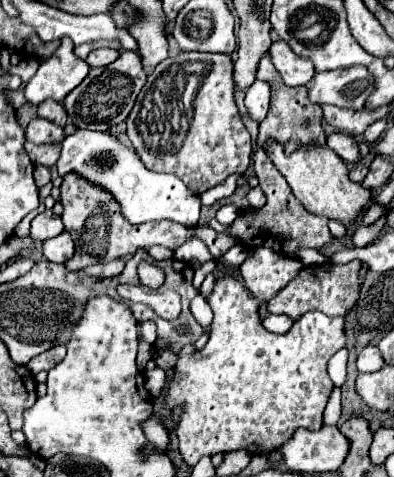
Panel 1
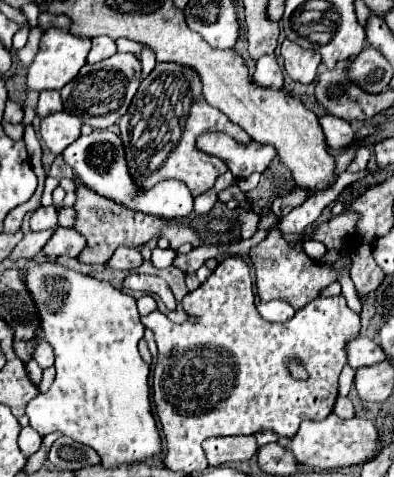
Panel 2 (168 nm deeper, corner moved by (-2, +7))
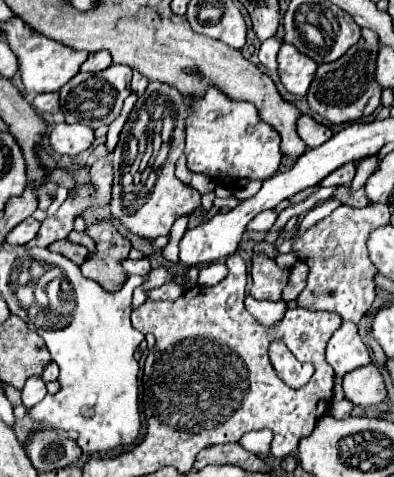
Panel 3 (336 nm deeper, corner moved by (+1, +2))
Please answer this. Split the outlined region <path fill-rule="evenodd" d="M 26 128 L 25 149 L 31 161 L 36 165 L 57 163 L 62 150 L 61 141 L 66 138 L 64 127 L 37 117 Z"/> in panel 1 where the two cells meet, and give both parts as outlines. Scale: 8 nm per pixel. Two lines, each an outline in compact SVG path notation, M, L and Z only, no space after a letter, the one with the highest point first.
M41 117L33 118L26 128L26 141L34 142L37 145L58 143L66 138L64 127Z
M26 141L25 149L31 161L36 165L50 165L58 162L62 150L62 143L45 143L37 145L34 144L34 142Z

